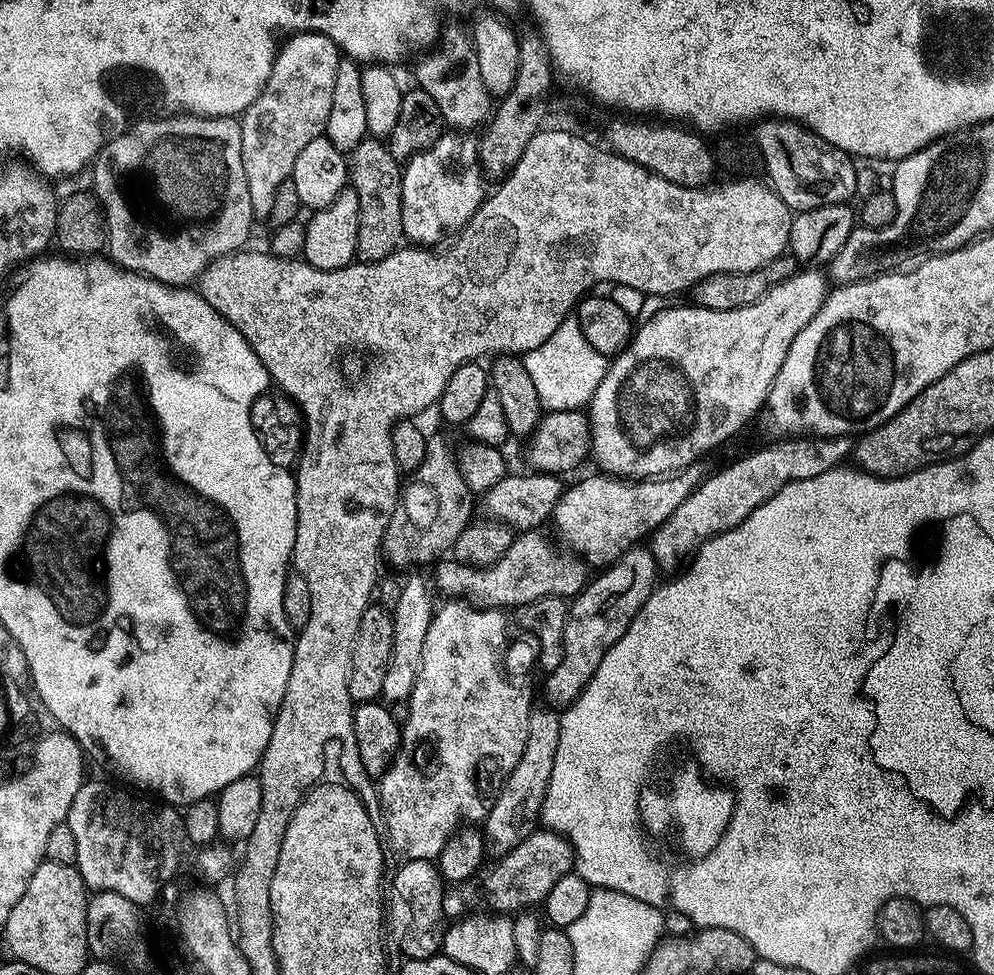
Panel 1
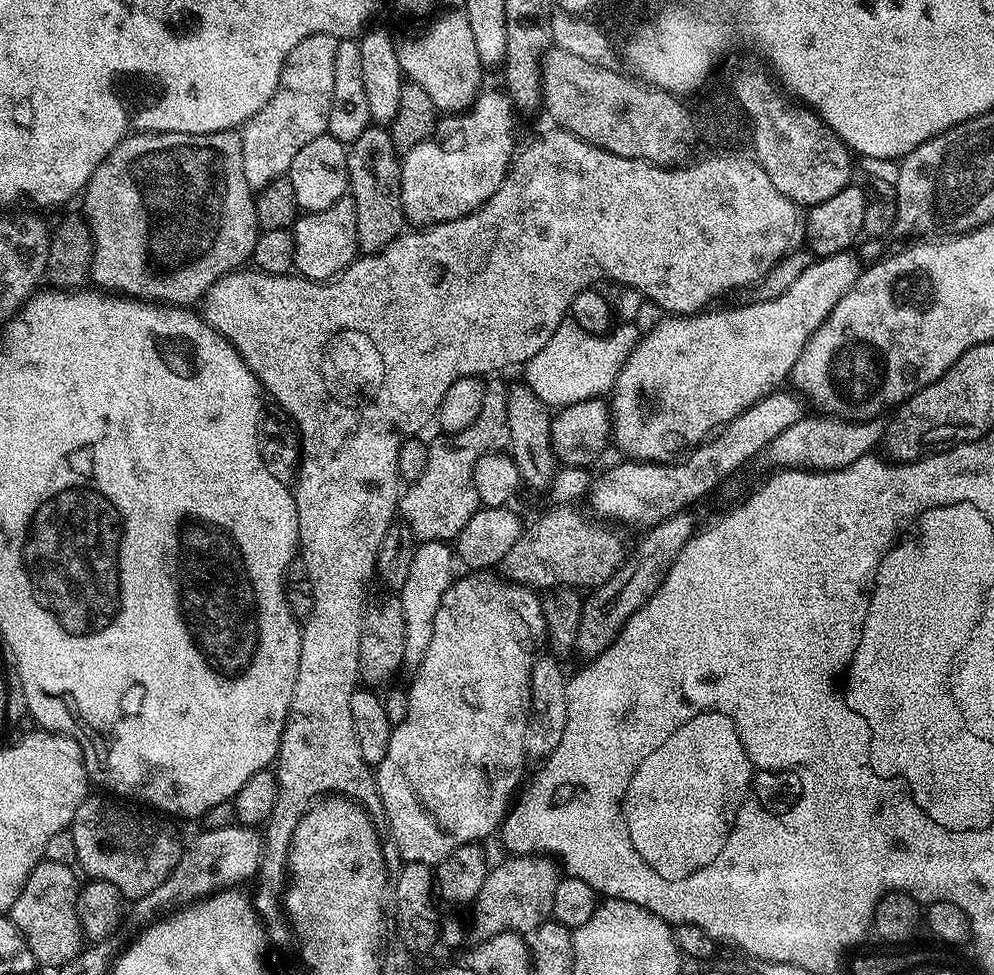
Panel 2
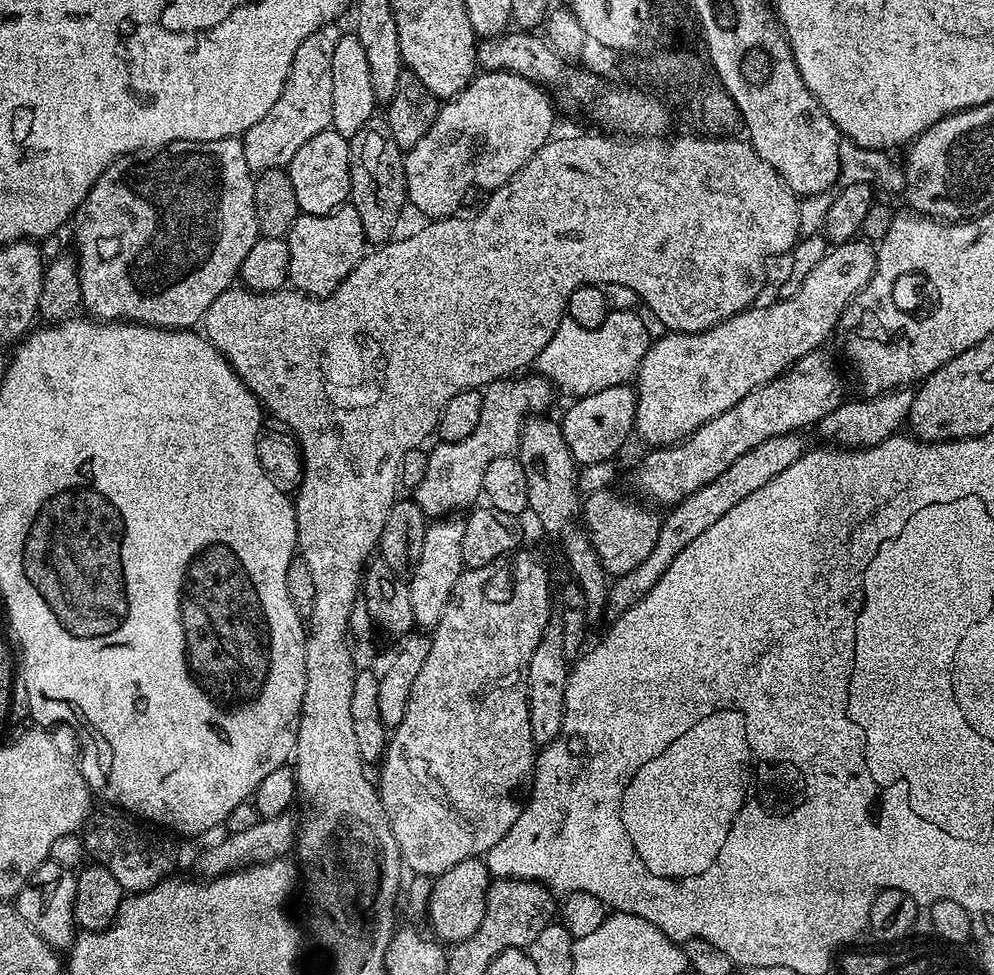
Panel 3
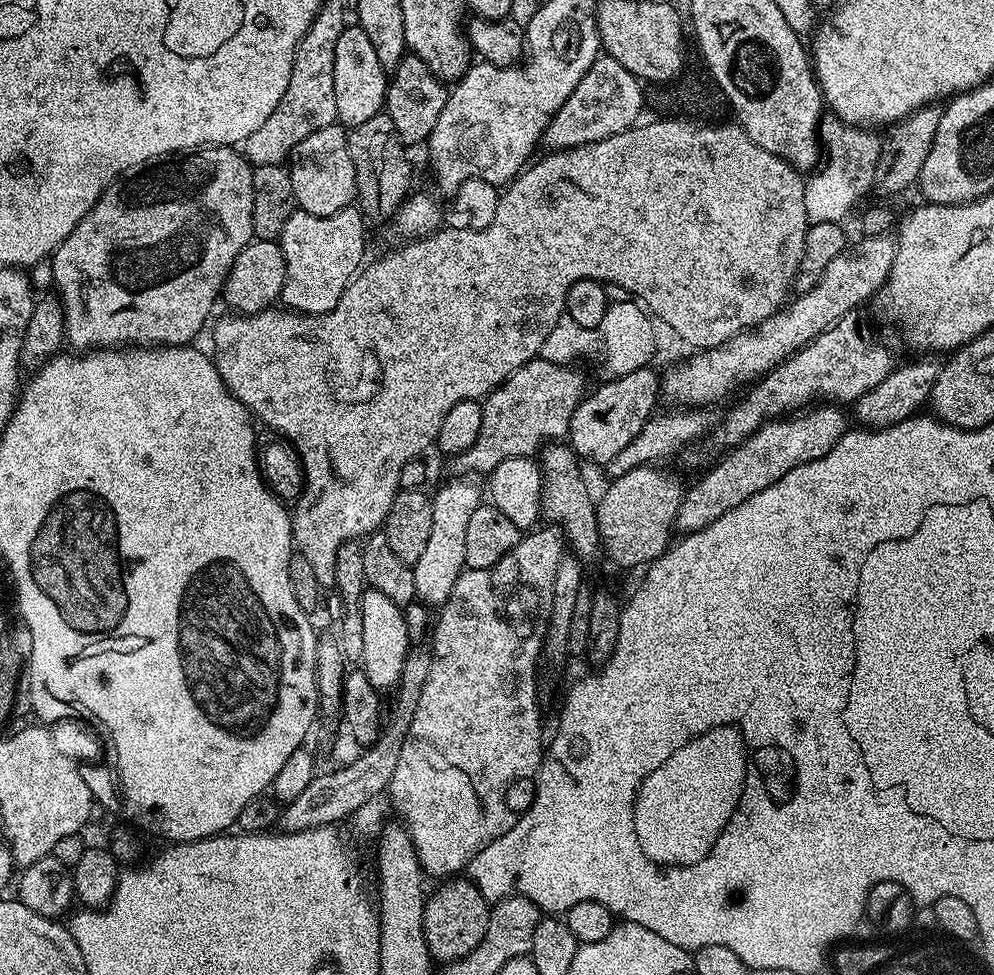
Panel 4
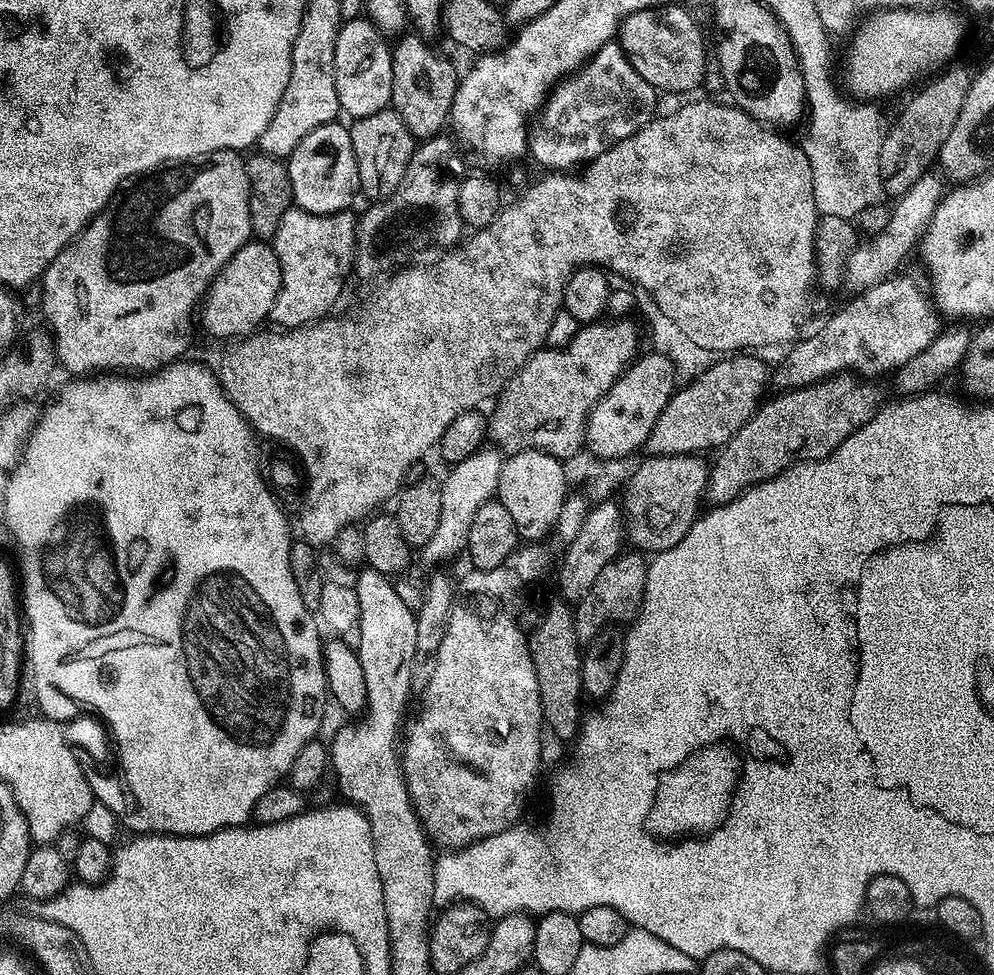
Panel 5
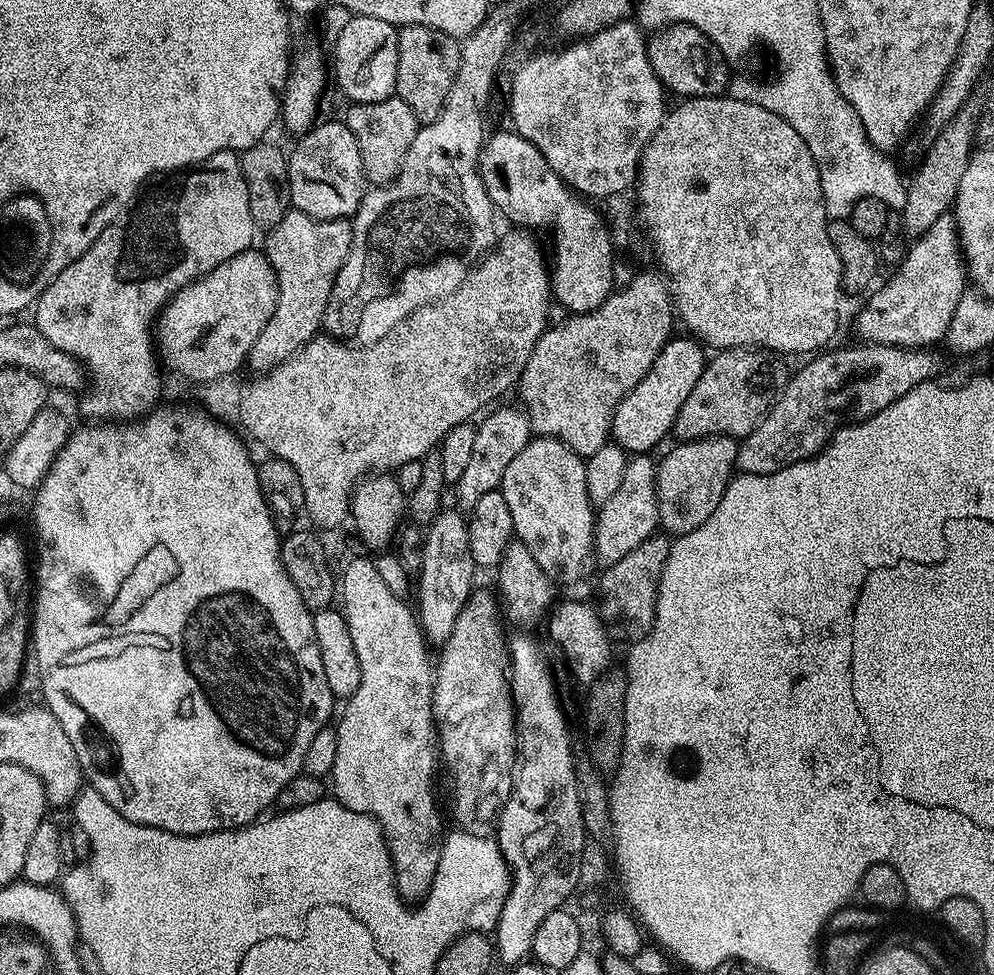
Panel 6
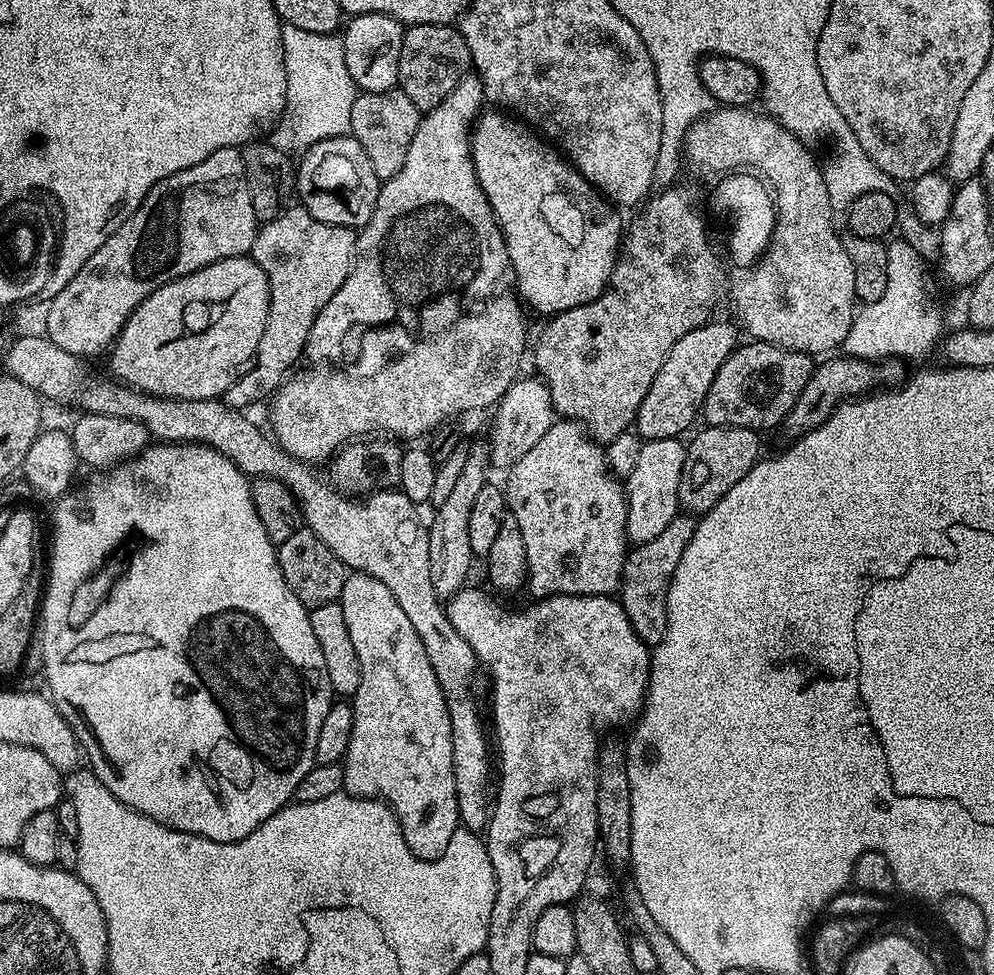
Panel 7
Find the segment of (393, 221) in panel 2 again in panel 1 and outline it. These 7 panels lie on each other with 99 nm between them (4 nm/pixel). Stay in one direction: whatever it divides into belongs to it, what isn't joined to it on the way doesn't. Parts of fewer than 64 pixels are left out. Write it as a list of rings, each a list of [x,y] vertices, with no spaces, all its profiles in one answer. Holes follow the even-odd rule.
[[[365,138],[350,154],[350,187],[358,194],[358,242],[356,254],[361,261],[386,258],[405,243],[402,226],[401,161],[390,154],[380,138]]]

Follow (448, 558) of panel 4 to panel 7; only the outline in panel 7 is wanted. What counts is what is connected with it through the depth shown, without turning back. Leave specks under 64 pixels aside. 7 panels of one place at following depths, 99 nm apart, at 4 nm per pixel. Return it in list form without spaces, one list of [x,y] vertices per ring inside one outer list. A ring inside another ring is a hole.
[[[516,379],[508,387],[499,404],[495,405],[496,417],[492,420],[492,437],[486,440],[493,469],[495,467],[501,470],[511,468],[518,458],[522,458],[522,454],[527,454],[539,442],[542,434],[546,434],[546,430],[550,430],[554,422],[554,409],[548,385],[543,379],[535,379]]]

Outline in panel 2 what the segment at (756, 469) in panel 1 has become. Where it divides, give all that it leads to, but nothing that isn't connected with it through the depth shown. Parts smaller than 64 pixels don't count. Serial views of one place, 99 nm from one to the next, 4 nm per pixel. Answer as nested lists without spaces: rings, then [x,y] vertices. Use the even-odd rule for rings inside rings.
[[[823,414],[816,416],[801,415],[794,426],[789,426],[770,442],[766,457],[776,470],[799,470],[802,472],[829,472],[850,466],[858,458],[869,455],[872,448],[881,443],[885,425],[875,420],[837,420]]]

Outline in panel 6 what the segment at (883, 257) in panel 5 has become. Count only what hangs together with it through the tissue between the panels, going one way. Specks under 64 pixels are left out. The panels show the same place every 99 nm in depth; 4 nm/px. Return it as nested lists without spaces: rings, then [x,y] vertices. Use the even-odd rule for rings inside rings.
[[[972,106],[963,107],[935,136],[936,141],[929,146],[916,177],[908,184],[908,201],[902,209],[904,228],[912,238],[930,230],[930,226],[955,205],[958,182],[962,182],[962,174],[966,174],[968,160],[974,151],[972,139],[975,141],[978,136],[978,112]]]

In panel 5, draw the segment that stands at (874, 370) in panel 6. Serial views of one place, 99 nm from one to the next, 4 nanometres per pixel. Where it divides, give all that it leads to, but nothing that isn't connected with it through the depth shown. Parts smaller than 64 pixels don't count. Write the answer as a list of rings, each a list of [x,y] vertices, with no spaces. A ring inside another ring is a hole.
[[[837,374],[765,399],[750,422],[715,453],[716,461],[711,461],[708,471],[707,499],[712,499],[713,505],[725,504],[738,499],[755,484],[781,476],[792,464],[825,460],[850,434],[862,430],[870,418],[880,413],[886,397],[876,384],[879,383],[875,379],[859,374]]]

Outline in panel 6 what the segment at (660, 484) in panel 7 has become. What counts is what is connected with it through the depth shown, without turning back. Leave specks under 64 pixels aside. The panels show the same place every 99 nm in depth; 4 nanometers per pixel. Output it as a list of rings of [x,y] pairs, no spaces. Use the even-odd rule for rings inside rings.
[[[648,454],[633,455],[627,461],[618,490],[615,490],[608,501],[599,505],[592,547],[595,559],[601,560],[601,565],[607,566],[618,562],[618,558],[626,558],[630,550],[635,550],[657,531],[660,523],[656,501],[657,461],[651,460],[652,458]]]

